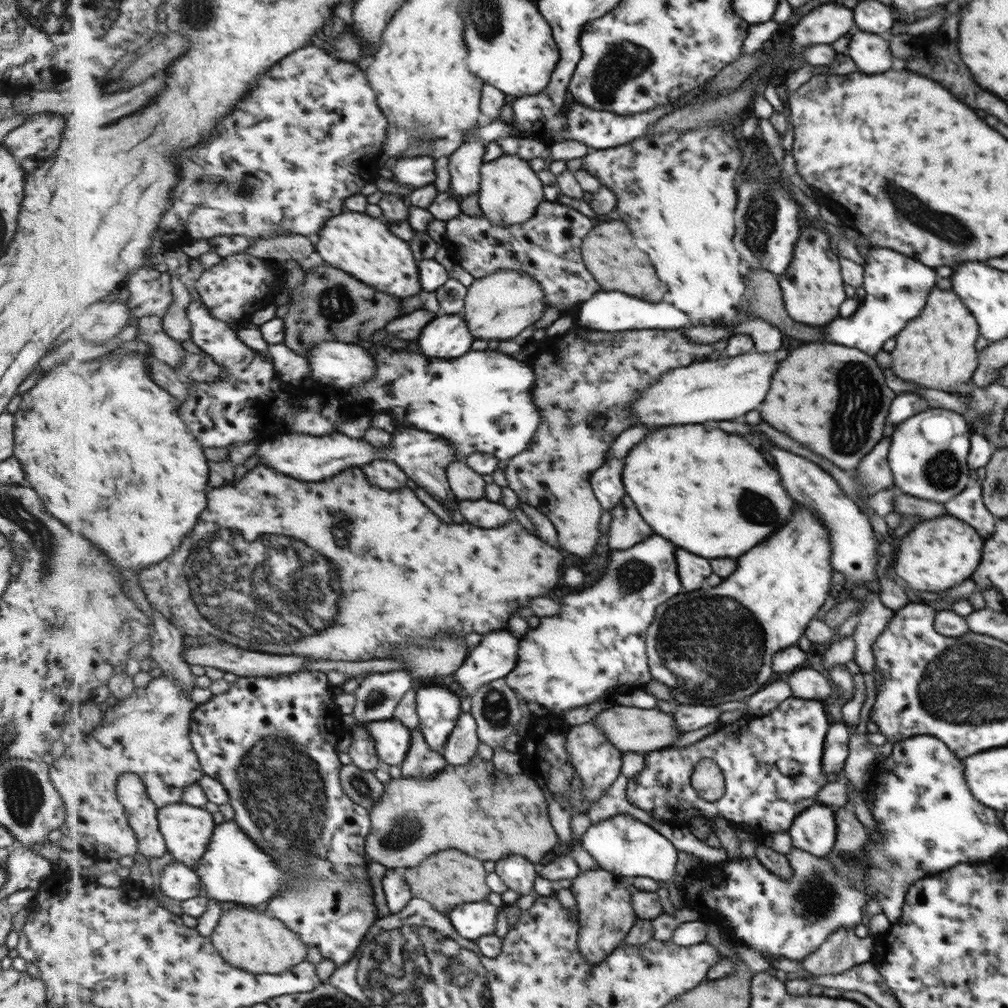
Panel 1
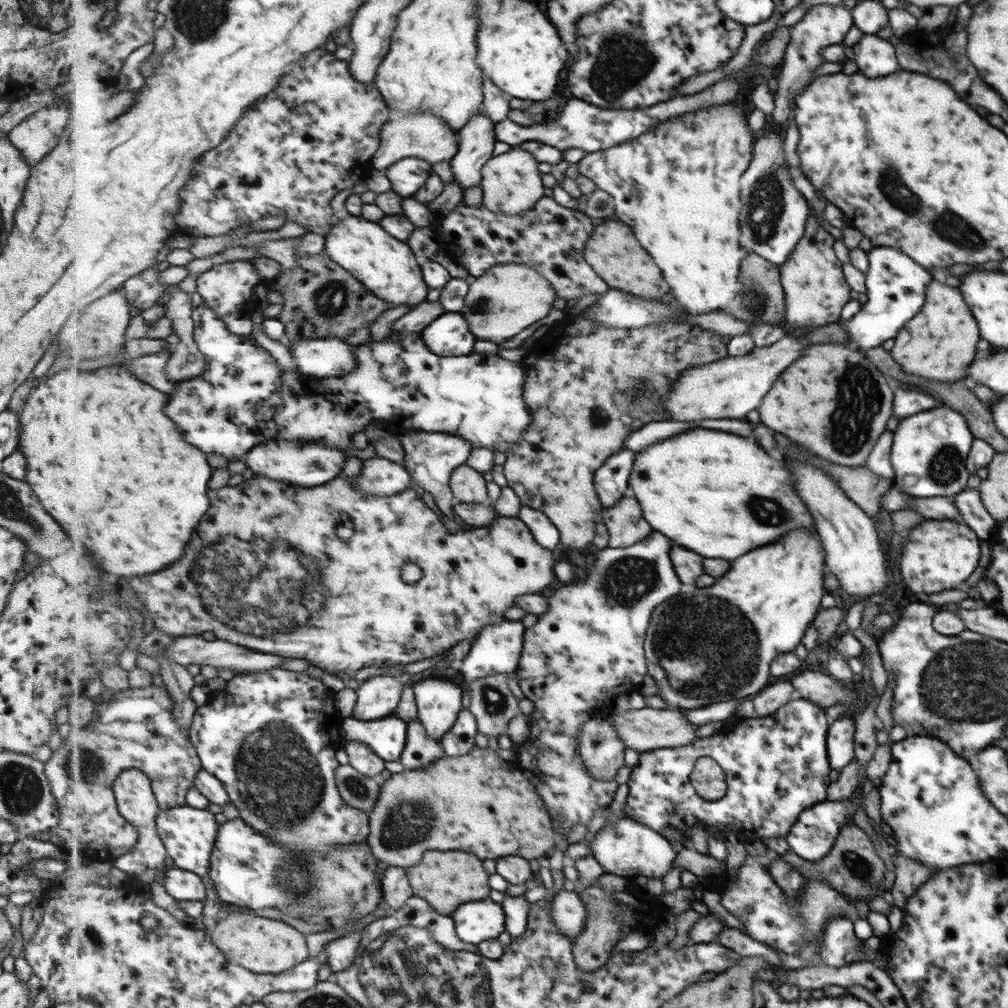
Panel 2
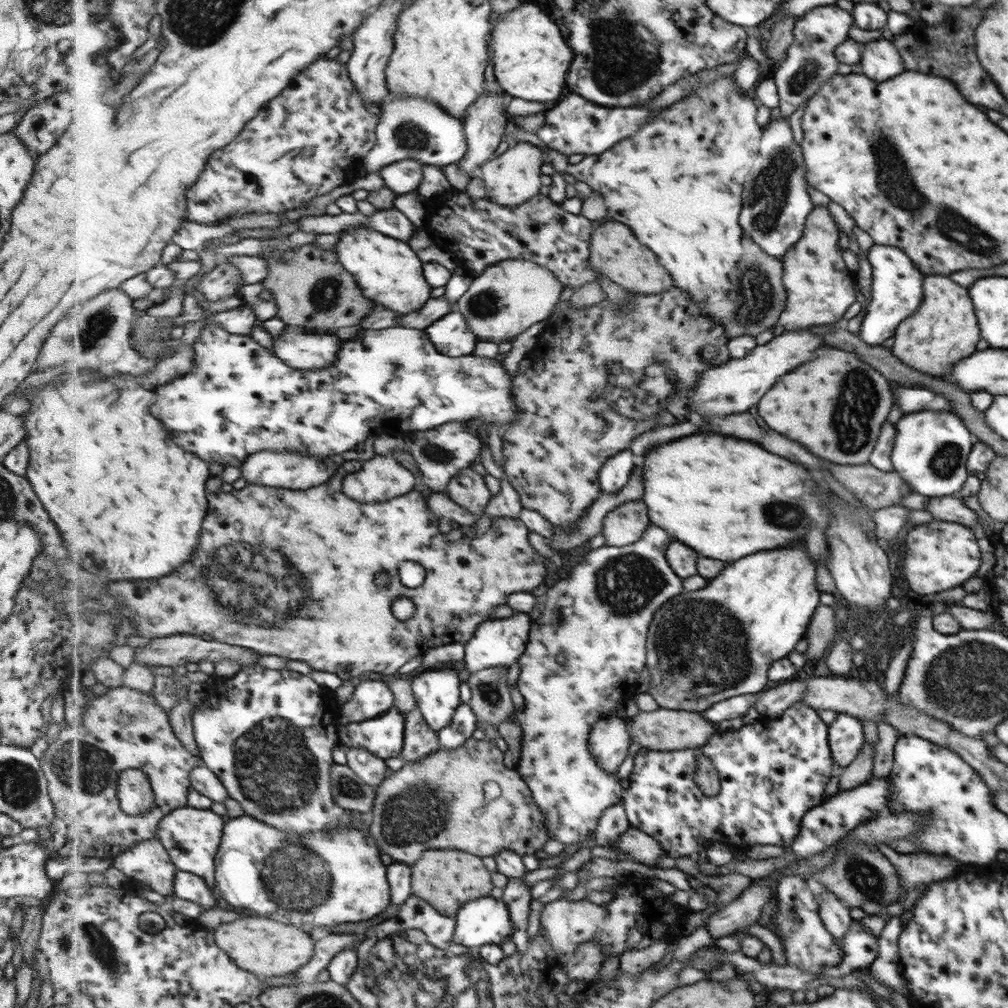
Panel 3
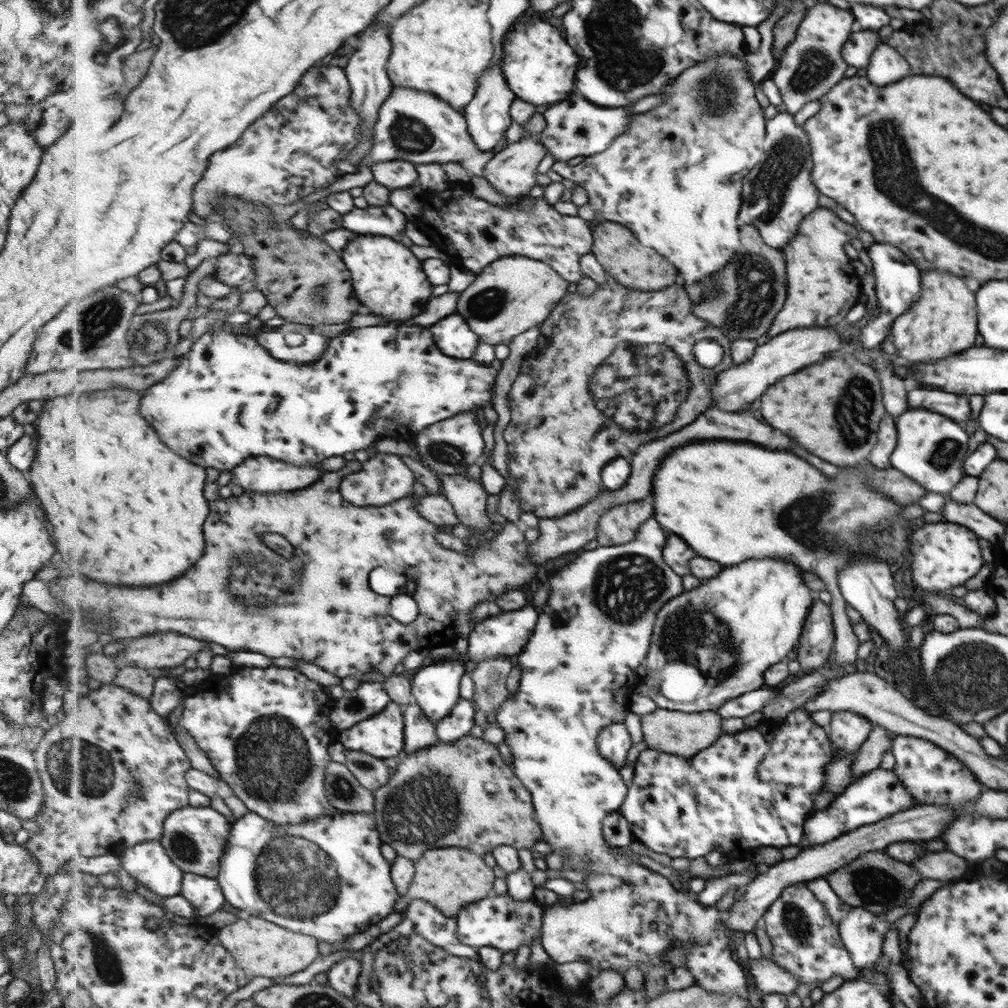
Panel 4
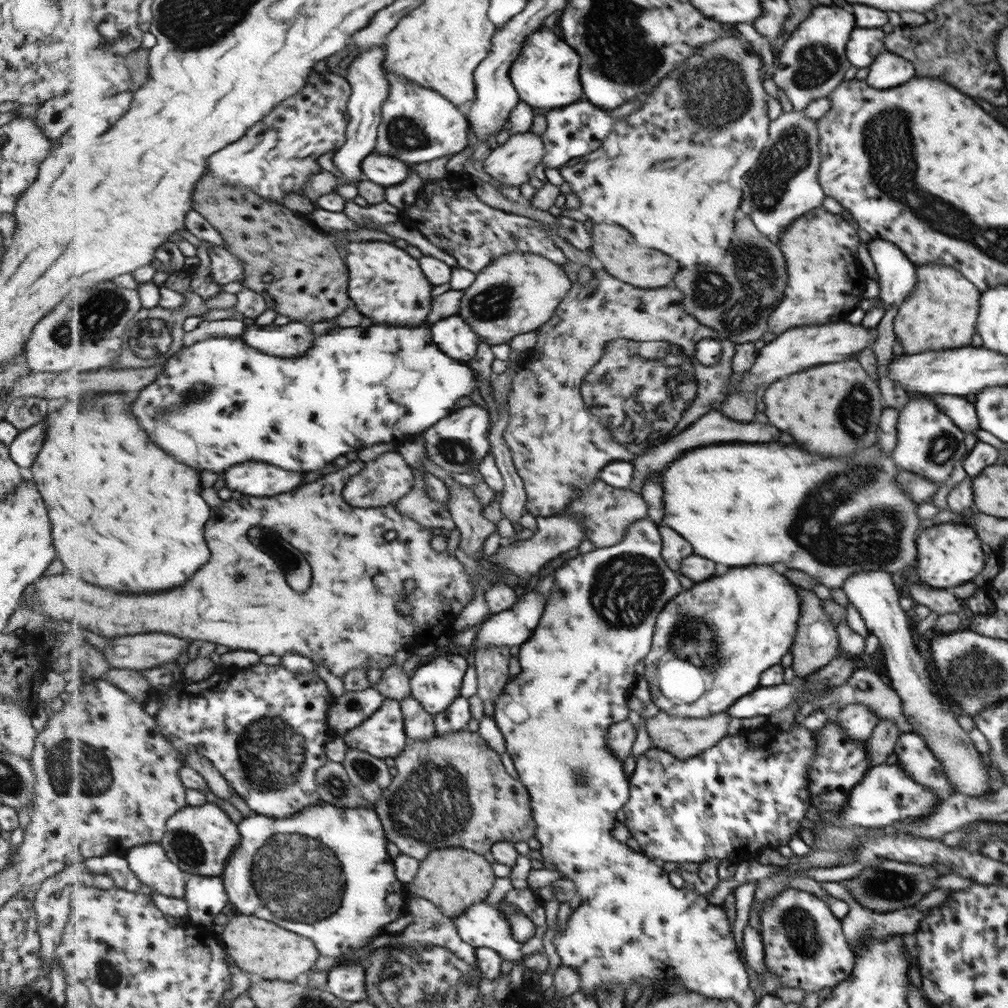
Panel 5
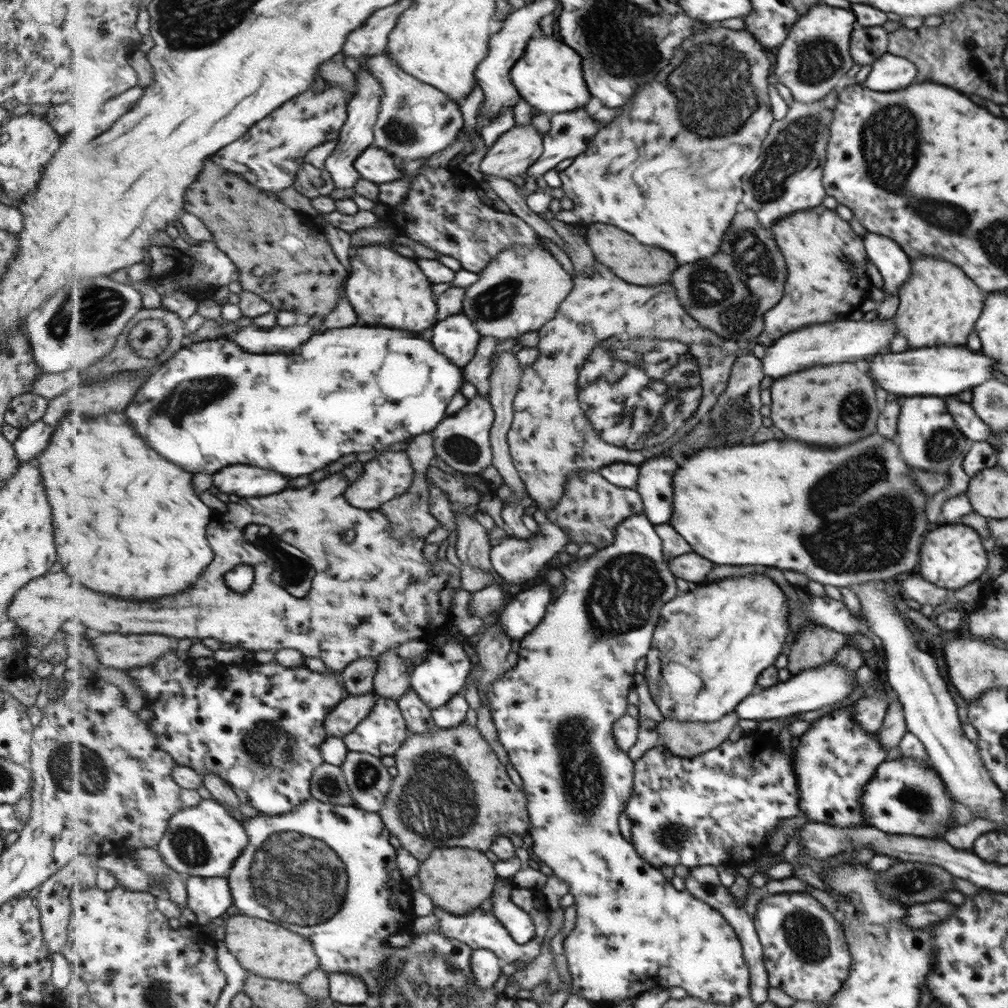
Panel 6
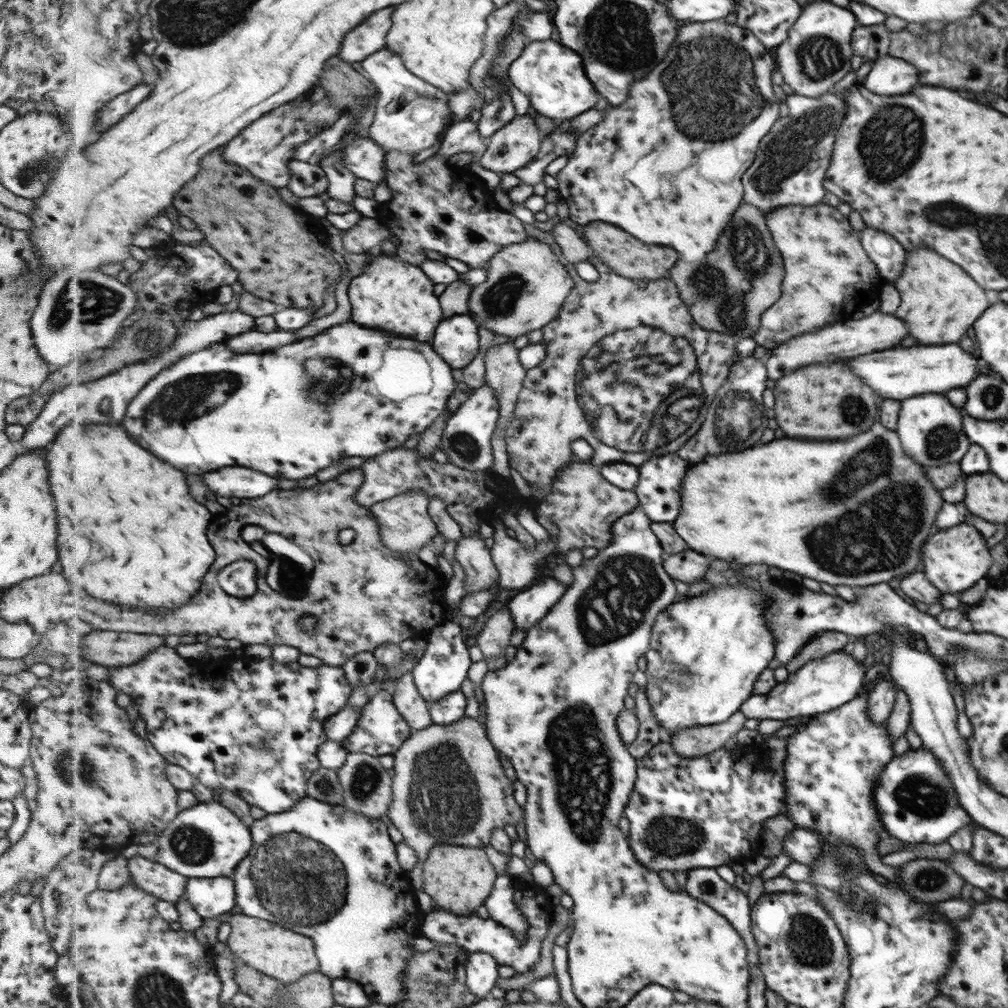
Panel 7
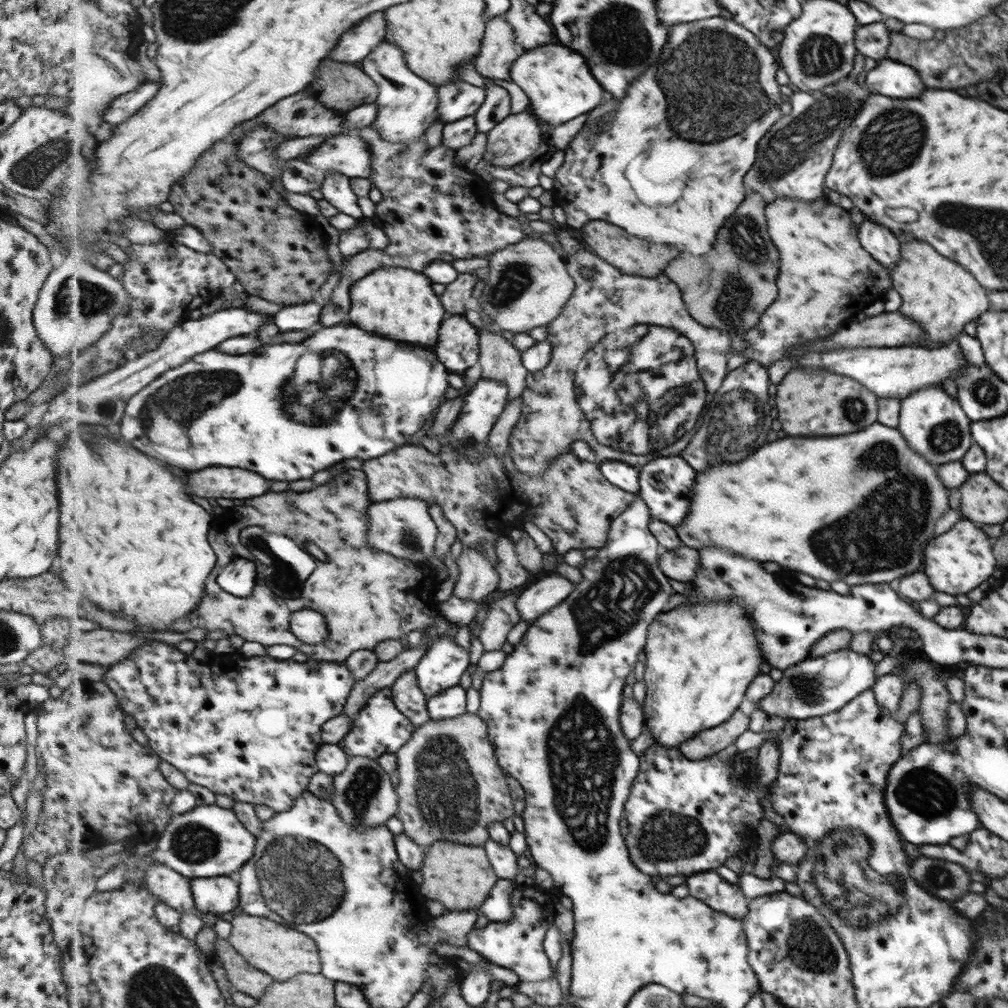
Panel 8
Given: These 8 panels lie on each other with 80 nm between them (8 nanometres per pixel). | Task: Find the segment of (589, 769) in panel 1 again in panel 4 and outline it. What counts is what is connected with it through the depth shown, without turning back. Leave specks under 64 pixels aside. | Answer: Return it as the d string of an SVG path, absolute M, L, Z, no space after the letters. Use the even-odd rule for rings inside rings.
M613 723L598 738L599 752L618 768L623 768L633 746L633 738L623 723Z

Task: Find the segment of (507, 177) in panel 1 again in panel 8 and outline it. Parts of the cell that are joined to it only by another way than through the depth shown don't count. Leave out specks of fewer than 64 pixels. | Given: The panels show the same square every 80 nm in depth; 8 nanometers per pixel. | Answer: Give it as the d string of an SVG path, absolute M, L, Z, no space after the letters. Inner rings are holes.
M532 113L509 115L487 134L483 160L503 168L521 165L545 144L539 122L540 119Z

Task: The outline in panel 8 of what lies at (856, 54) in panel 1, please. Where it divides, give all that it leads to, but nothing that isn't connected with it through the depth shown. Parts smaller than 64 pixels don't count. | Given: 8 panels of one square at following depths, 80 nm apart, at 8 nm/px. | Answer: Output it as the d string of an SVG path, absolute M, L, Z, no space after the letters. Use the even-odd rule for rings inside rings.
M880 59L875 67L866 68L862 76L864 85L873 94L889 98L917 98L923 92L918 71L894 59Z

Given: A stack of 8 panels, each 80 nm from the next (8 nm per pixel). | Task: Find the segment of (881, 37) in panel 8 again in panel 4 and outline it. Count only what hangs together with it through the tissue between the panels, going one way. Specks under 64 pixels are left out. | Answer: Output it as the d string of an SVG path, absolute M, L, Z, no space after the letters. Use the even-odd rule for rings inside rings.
M856 31L842 46L841 58L853 68L863 68L878 44L879 35L875 31Z

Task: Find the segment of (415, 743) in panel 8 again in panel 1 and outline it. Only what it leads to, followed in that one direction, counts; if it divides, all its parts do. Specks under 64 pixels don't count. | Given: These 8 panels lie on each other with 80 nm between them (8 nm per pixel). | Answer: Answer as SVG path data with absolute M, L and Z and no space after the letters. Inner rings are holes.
M478 757L465 766L453 766L449 763L443 772L426 779L403 776L391 779L386 784L381 800L370 810L370 817L372 828L366 841L366 854L371 861L382 864L387 870L401 871L401 866L415 868L427 856L449 848L459 848L467 854L475 854L477 858L495 863L503 857L521 855L538 864L539 860L543 860L560 843L549 820L549 802L538 782L525 772L505 774L497 770L491 760L487 762ZM441 830L457 838L439 838L437 834L433 834Z

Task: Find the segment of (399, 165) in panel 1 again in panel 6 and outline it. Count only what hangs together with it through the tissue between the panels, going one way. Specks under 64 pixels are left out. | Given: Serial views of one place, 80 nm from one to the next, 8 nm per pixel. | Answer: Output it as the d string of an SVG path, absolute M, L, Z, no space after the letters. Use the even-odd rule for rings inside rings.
M370 146L364 150L354 165L363 179L376 182L378 185L393 182L402 177L397 158L379 147Z

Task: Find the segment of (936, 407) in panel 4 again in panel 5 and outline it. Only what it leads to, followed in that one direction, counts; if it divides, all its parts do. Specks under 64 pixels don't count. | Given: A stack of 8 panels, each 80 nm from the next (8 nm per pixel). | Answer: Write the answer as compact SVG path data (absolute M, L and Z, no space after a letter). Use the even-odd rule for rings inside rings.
M909 392L908 396L909 399L925 397L933 401L939 410L943 410L951 422L959 427L959 430L977 436L983 435L974 406L964 397L951 394L921 394L920 392Z

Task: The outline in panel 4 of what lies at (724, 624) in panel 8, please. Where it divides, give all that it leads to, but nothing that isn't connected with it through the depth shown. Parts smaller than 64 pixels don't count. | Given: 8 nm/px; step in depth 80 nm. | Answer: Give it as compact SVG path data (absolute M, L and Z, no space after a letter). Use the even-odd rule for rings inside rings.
M747 560L747 562L740 562L738 565L725 568L723 572L720 572L715 578L711 578L711 580L706 579L701 581L705 582L703 586L699 586L699 588L695 588L691 592L685 592L685 594L673 598L671 602L667 602L667 606L663 606L663 610L659 612L659 618L657 618L655 638L651 640L651 654L645 660L647 668L645 693L655 702L658 706L657 708L682 711L690 714L710 713L711 711L719 710L722 705L740 696L743 692L758 690L759 687L765 686L763 674L765 674L766 669L772 668L775 664L781 662L781 658L793 646L798 644L805 615L813 600L811 592L803 586L803 580L799 576L801 574L801 567L793 566L793 564L794 562L785 562L785 560ZM671 662L683 662L683 666L695 666L699 668L699 671L703 672L703 676L705 676L703 689L691 690L691 686L671 686L671 682L667 682L667 674L671 674Z

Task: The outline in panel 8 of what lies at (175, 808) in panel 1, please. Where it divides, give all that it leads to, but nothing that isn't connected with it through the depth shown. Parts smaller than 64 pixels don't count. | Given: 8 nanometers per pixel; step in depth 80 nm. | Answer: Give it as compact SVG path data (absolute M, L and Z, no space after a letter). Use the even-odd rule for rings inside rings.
M210 804L174 815L160 838L146 849L159 863L179 871L190 879L234 876L254 857L258 838L231 809Z

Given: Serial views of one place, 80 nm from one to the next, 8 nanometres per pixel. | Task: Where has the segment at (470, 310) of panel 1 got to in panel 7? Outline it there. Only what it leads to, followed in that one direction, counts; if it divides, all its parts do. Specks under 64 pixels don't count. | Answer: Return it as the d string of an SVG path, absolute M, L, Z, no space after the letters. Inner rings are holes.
M536 239L504 247L487 263L487 282L473 288L470 296L471 316L475 315L475 320L491 332L512 340L549 325L559 316L562 306L577 288L570 272L561 261L562 257L555 247Z

